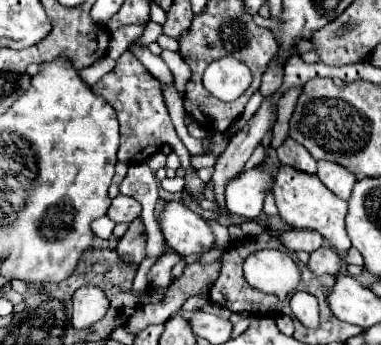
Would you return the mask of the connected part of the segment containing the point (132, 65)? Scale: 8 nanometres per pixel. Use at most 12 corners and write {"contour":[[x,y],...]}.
{"contour":[[127,50],[93,91],[121,127],[119,161],[173,145],[195,199],[205,187],[157,79]]}

